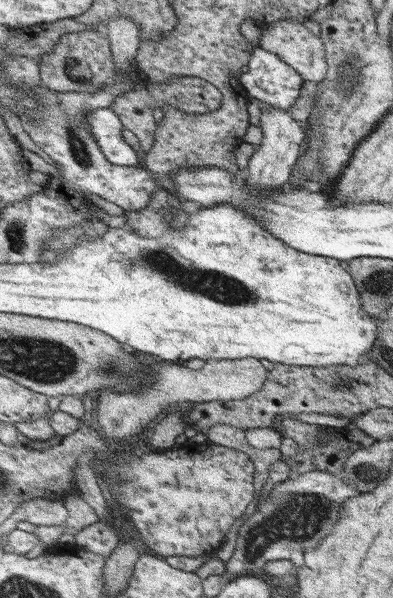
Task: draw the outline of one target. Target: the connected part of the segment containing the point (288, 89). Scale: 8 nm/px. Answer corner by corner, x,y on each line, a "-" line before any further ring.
261,46
254,48
248,67
249,71
242,75
242,84
250,96
290,111
300,98
305,81
302,75

